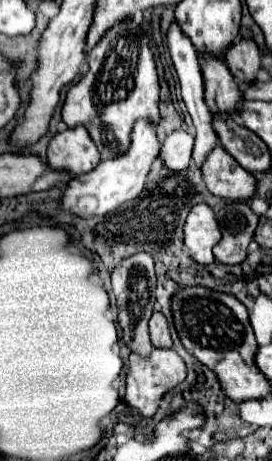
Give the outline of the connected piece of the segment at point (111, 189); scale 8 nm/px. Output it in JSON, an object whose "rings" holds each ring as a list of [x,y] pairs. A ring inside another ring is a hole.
{"rings":[[[138,121],[134,125],[132,145],[128,153],[116,159],[108,159],[108,161],[102,159],[94,171],[70,179],[64,187],[64,195],[60,197],[60,209],[70,211],[80,217],[104,217],[116,211],[118,207],[122,207],[124,203],[140,195],[140,191],[144,189],[144,179],[150,171],[150,165],[154,163],[158,153],[160,153],[160,143],[156,139],[154,125],[150,125],[148,121]],[[80,199],[86,199],[86,201],[80,201]]]}

